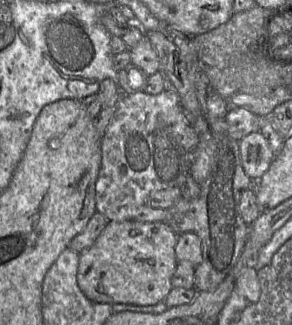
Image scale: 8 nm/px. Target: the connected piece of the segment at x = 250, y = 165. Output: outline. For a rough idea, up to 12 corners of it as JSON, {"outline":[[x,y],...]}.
{"outline":[[259,131],[239,141],[246,175],[261,178],[275,157]]}

